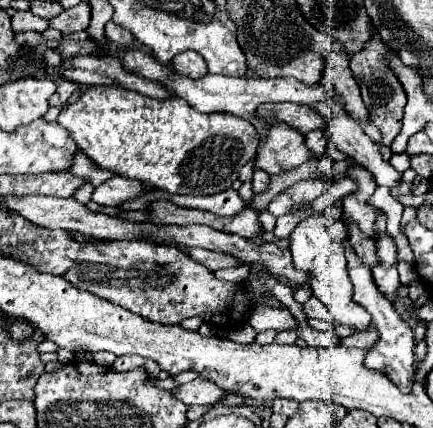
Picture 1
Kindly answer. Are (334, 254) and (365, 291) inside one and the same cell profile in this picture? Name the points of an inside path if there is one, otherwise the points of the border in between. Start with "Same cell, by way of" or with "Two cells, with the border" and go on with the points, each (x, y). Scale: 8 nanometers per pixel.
Two cells, with the border (348, 238), (345, 239), (344, 244), (348, 261), (348, 274), (354, 287), (352, 298), (355, 303), (364, 307), (372, 318)

